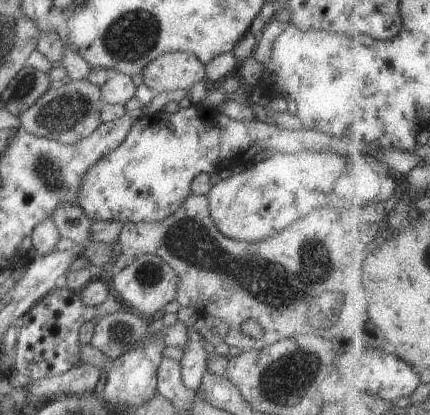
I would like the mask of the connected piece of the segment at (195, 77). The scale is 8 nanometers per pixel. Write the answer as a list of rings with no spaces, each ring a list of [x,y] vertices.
[[[164,53],[142,70],[143,82],[155,93],[189,89],[206,79],[206,65],[192,53]]]

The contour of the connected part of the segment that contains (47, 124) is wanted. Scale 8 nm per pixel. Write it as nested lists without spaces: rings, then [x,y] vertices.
[[[76,78],[67,85],[58,83],[48,89],[32,106],[19,117],[21,126],[27,133],[52,139],[61,143],[75,143],[92,134],[101,124],[100,111],[106,105],[101,87],[86,79]]]

